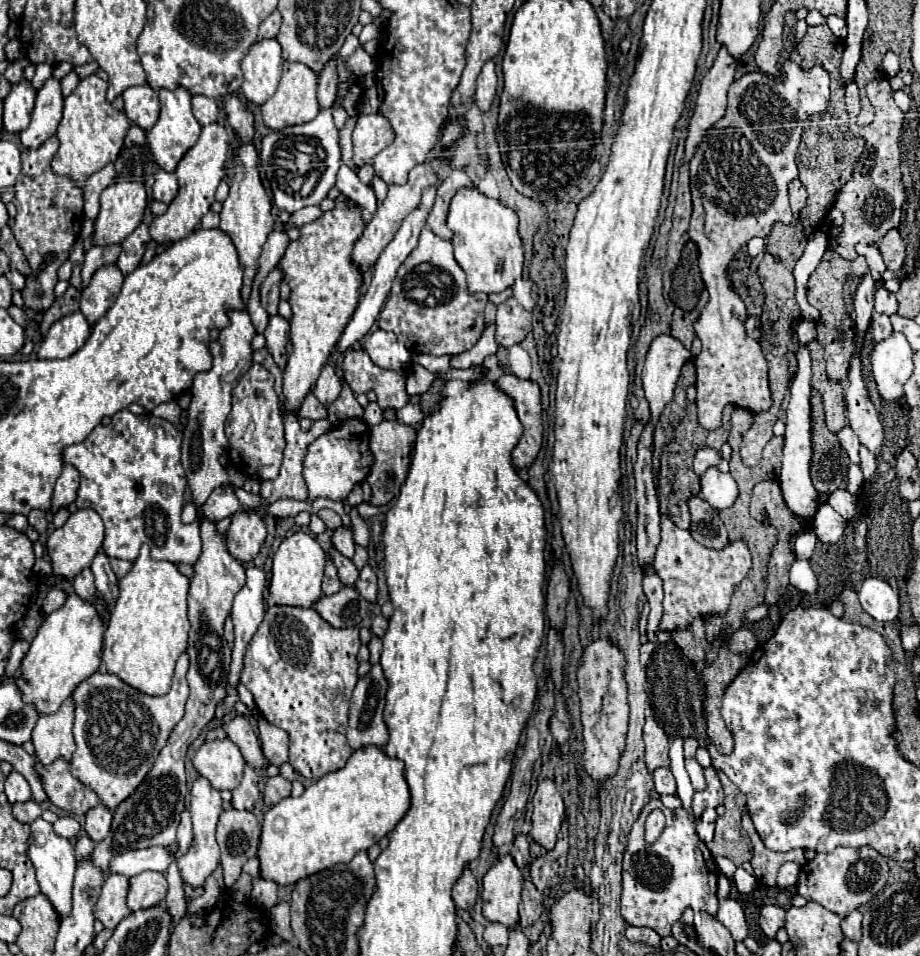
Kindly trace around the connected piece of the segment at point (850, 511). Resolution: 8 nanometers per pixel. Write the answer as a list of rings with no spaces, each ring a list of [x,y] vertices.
[[[837,489],[835,493],[829,495],[829,501],[827,501],[835,511],[839,511],[847,521],[851,521],[857,513],[855,509],[855,497],[849,493],[849,491],[843,491],[843,489]]]

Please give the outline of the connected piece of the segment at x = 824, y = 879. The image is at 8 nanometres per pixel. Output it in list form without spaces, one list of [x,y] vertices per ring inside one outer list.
[[[837,847],[833,853],[817,853],[799,873],[797,891],[807,901],[815,901],[839,917],[847,917],[857,907],[869,903],[887,883],[887,859],[873,847]]]

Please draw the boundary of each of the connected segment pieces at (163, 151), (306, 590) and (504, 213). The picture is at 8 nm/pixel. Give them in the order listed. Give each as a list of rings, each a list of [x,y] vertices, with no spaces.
[[[177,85],[173,91],[171,89],[159,89],[157,95],[159,95],[159,101],[161,101],[161,115],[159,115],[159,121],[155,123],[155,127],[151,131],[147,131],[147,143],[151,145],[151,153],[153,153],[155,161],[161,165],[161,169],[175,171],[181,157],[199,139],[201,125],[197,123],[197,119],[191,113],[193,93],[189,89],[185,89],[183,85]]]
[[[297,531],[283,539],[279,549],[273,555],[273,575],[269,583],[269,606],[311,607],[321,597],[321,579],[327,563],[327,555],[321,545],[307,533]]]
[[[461,187],[451,199],[447,227],[453,231],[455,261],[467,275],[471,293],[499,293],[515,283],[523,271],[523,245],[517,233],[517,213],[499,199],[483,195],[477,187]]]

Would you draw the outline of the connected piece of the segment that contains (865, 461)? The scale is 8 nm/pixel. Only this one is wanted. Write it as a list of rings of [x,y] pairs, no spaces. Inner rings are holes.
[[[861,447],[859,451],[861,455],[861,469],[863,469],[863,475],[865,475],[865,485],[871,483],[873,475],[875,475],[875,469],[877,469],[877,463],[875,463],[875,457],[871,457],[871,453],[867,453],[867,449]]]

